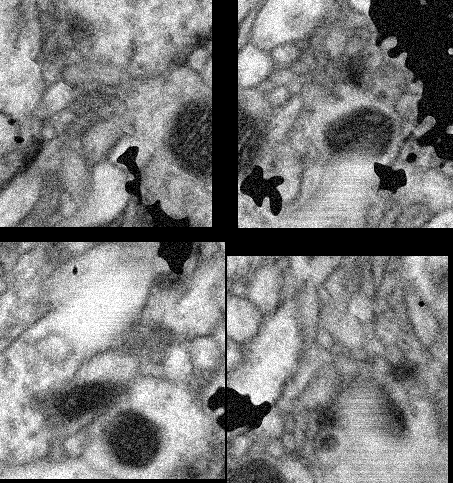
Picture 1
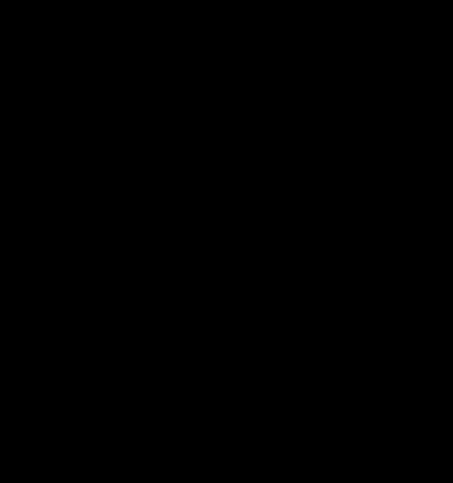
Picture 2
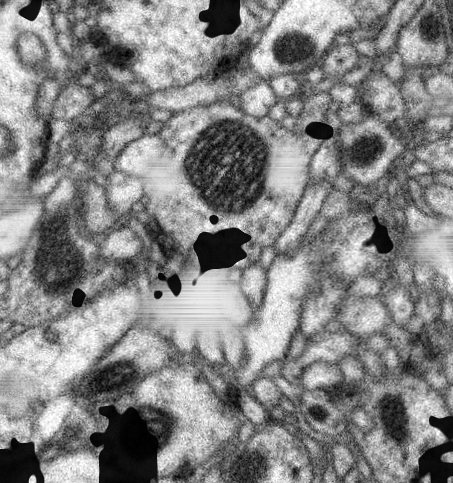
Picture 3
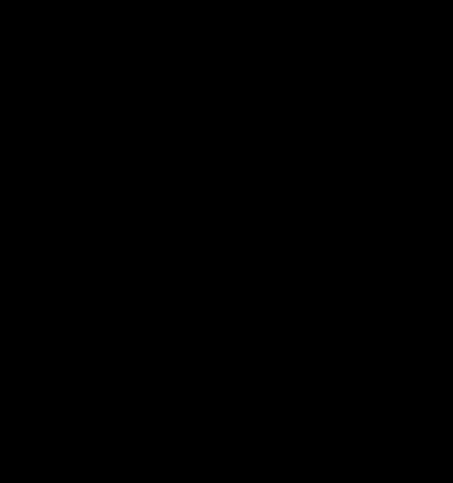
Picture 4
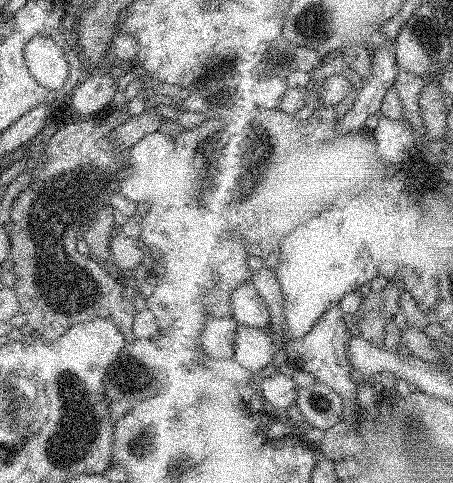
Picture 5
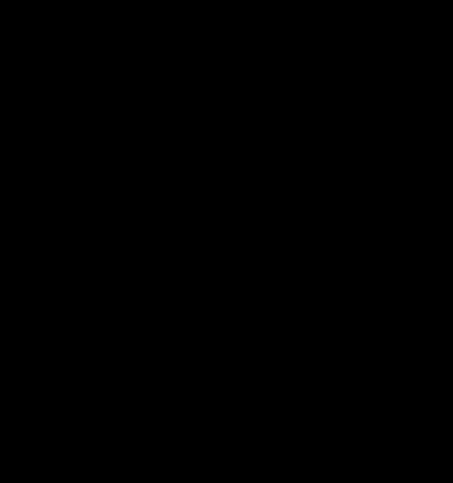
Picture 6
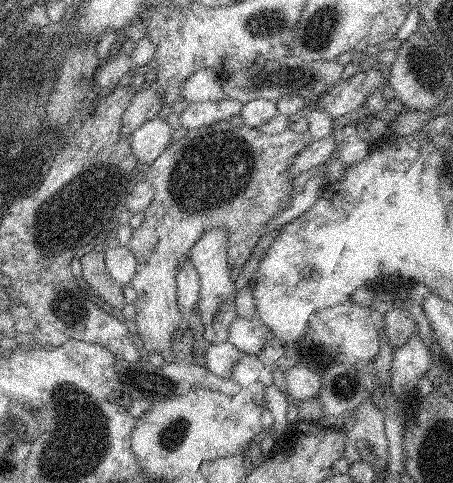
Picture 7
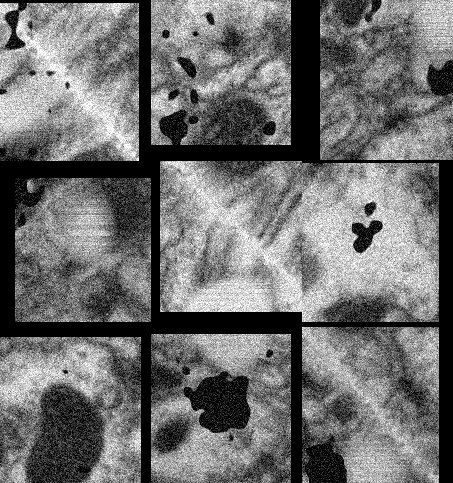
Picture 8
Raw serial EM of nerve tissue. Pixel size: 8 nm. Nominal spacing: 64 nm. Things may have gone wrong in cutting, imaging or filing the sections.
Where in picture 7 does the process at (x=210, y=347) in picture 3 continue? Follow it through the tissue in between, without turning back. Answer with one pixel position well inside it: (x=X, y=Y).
(x=221, y=359)

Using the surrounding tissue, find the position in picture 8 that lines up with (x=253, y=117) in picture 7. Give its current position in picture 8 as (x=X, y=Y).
(x=265, y=78)

